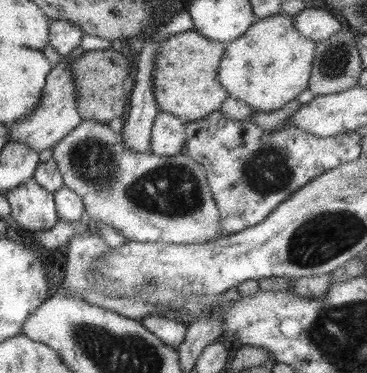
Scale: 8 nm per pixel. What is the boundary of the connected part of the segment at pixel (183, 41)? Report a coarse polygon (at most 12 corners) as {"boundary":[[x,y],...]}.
{"boundary":[[195,30],[160,43],[160,111],[185,123],[219,111],[226,43]]}

